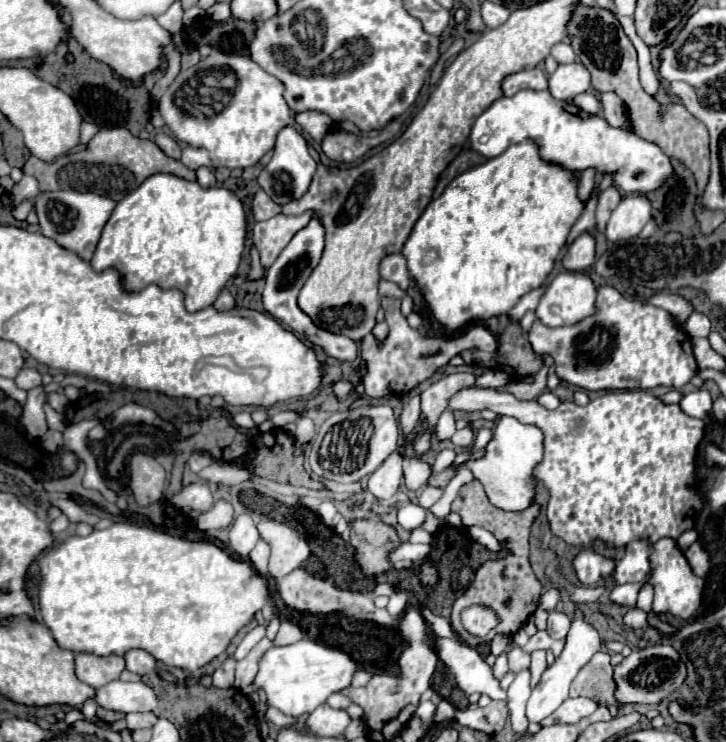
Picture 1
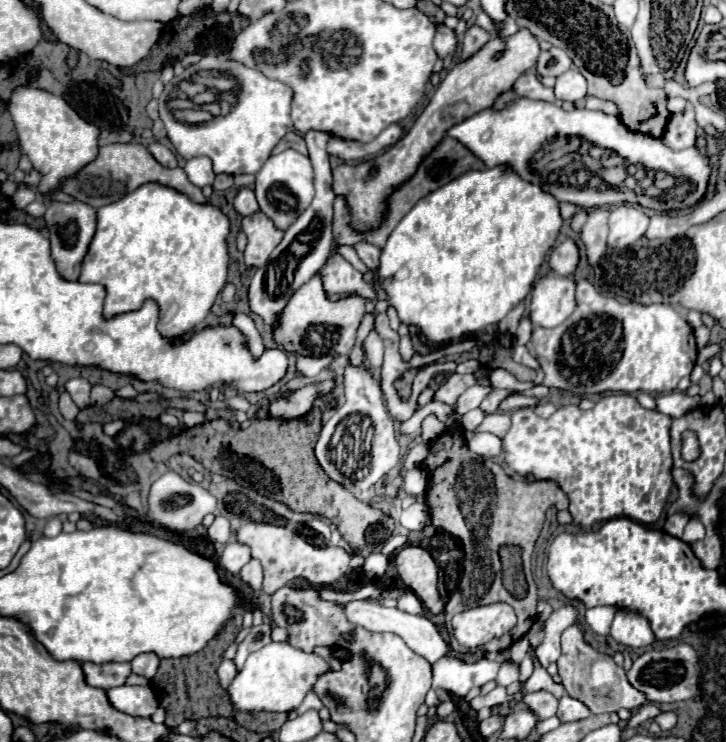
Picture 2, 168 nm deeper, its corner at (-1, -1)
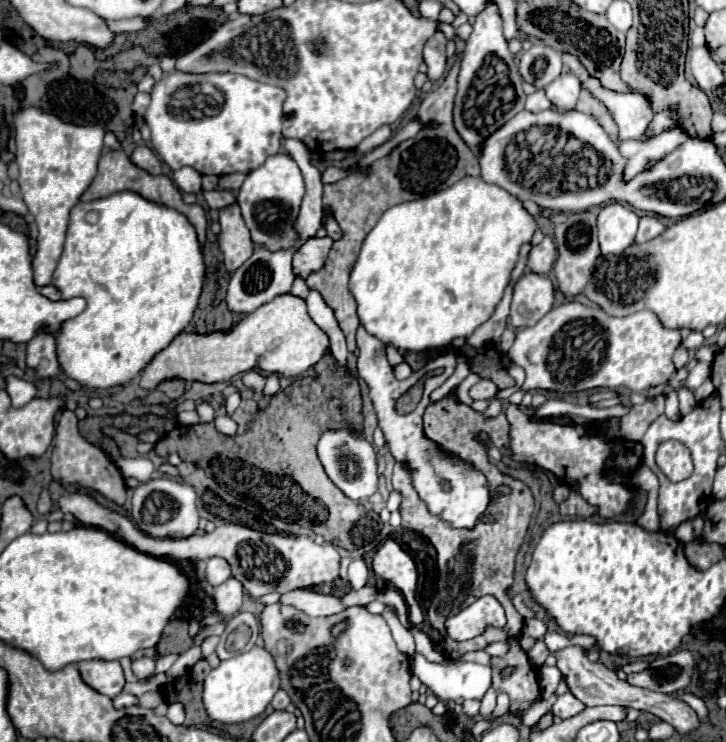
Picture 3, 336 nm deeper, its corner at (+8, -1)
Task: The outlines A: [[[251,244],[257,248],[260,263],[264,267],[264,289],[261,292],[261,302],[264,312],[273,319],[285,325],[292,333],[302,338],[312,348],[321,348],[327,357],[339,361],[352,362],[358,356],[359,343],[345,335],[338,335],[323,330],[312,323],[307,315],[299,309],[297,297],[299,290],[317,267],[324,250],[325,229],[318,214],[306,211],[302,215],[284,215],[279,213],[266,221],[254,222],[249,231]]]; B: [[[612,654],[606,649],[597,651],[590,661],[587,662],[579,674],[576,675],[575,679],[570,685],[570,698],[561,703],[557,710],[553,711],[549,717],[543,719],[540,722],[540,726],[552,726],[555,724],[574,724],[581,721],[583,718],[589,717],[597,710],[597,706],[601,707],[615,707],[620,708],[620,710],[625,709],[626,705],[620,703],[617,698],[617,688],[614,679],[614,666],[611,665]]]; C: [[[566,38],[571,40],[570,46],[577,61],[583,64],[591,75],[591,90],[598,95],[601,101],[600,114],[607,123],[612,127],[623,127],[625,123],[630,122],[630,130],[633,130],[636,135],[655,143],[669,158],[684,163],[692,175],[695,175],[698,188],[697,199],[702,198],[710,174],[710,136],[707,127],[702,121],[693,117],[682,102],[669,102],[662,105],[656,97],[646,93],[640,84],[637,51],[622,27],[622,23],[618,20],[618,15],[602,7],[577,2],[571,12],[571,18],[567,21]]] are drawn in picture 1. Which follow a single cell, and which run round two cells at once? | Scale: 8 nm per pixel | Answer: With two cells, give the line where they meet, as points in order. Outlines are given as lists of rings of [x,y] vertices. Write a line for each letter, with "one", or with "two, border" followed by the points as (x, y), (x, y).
A: two, border (318, 217), (312, 217), (300, 228), (264, 270)
B: two, border (570, 698), (576, 696), (590, 698), (596, 706)
C: two, border (597, 94), (605, 91), (614, 92), (626, 107), (628, 121)

